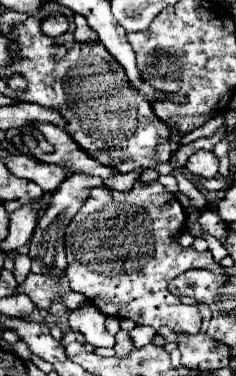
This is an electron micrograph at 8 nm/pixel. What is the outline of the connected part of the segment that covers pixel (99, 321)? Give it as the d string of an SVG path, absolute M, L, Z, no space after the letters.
M89 306L89 308L81 310L81 312L71 312L69 326L73 330L79 330L87 338L87 344L111 348L115 344L115 336L111 336L107 332L105 318L107 316L101 316L101 312L97 312L97 308Z

